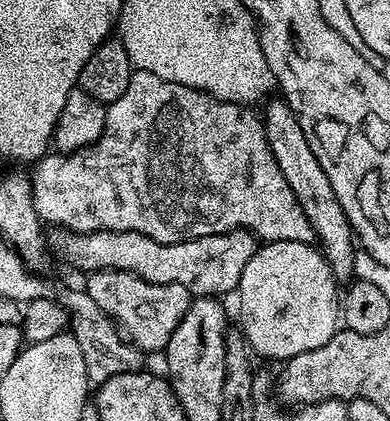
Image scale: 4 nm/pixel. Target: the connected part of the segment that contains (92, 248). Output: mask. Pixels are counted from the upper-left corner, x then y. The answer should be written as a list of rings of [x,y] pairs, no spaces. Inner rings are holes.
[[[56,231],[50,237],[51,252],[58,253],[70,267],[75,267],[81,273],[91,271],[127,271],[149,283],[163,283],[164,285],[184,285],[194,297],[226,297],[238,286],[244,265],[254,256],[256,250],[255,236],[249,231],[229,231],[208,237],[196,237],[179,243],[161,243],[152,241],[140,233],[131,231],[93,231],[88,235],[78,232]]]

